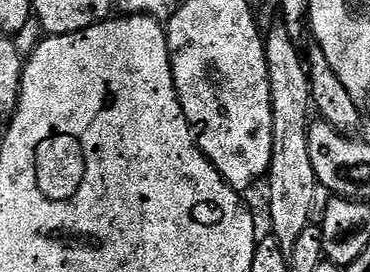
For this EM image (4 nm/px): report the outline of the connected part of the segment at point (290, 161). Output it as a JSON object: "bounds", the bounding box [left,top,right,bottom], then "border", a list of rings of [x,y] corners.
{"bounds":[263,21,318,253],"border":[[[275,21],[271,28],[266,28],[263,48],[269,69],[269,97],[273,109],[273,157],[271,168],[265,176],[265,183],[268,183],[267,211],[271,214],[270,234],[279,242],[284,253],[290,253],[293,245],[297,245],[297,237],[301,237],[301,233],[305,233],[305,229],[312,226],[309,209],[312,208],[313,193],[318,186],[313,173],[313,160],[309,158],[309,129],[313,122],[311,90],[307,64],[301,54],[300,46],[293,41],[293,37],[289,37],[289,29],[282,21]]]}

